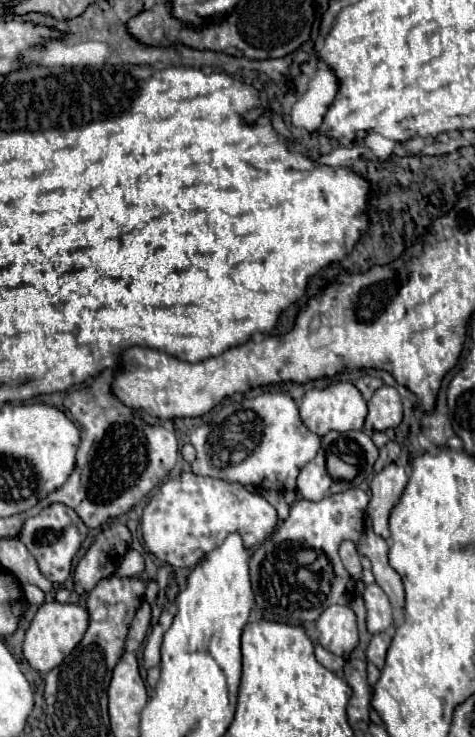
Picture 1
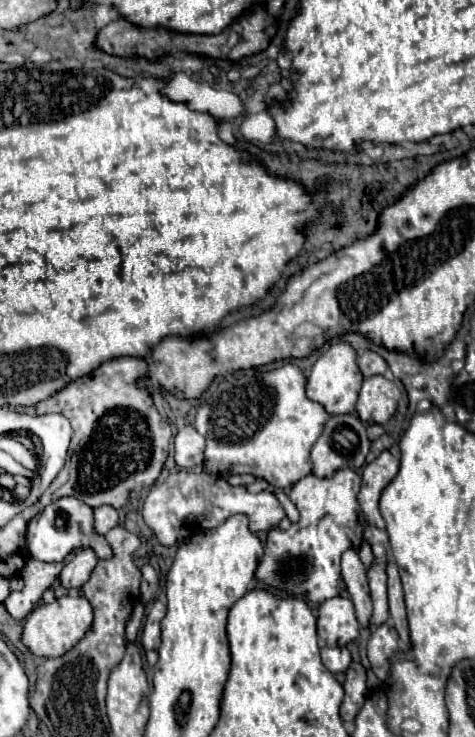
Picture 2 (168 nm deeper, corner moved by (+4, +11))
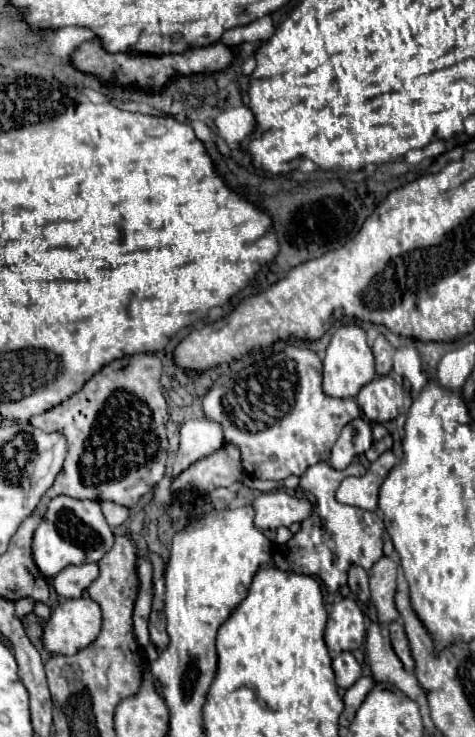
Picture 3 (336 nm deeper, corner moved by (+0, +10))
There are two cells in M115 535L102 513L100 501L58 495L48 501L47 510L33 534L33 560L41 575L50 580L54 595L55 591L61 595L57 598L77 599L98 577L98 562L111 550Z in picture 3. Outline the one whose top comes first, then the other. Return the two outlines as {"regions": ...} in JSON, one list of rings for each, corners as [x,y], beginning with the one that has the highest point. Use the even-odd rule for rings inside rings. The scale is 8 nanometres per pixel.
{"regions":[[[[58,495],[48,501],[47,510],[33,534],[33,560],[41,575],[51,580],[69,565],[98,563],[111,550],[115,535],[102,513],[100,501]]],[[[98,563],[69,565],[50,580],[51,589],[59,599],[77,599],[82,597],[91,582],[98,577]]]]}

